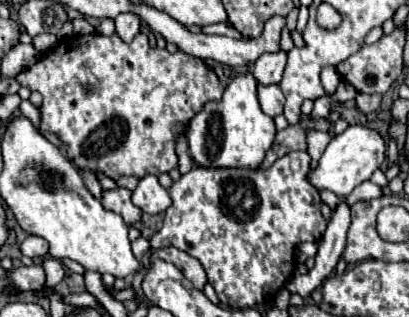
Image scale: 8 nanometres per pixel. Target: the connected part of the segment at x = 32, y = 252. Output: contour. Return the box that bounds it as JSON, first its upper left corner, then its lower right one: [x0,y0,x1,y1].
[21,235,49,259]

